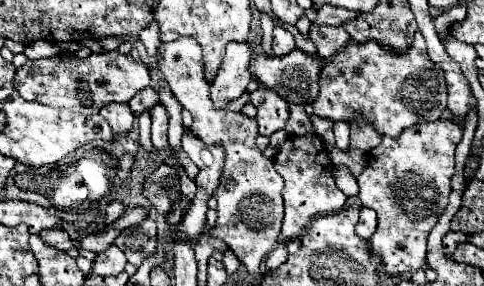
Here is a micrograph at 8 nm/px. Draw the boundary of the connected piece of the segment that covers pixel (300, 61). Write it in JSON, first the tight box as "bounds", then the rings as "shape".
{"bounds":[249,50,319,104],"shape":[[[293,50],[287,56],[259,56],[257,60],[251,60],[249,70],[251,74],[267,88],[275,90],[279,96],[283,96],[289,104],[309,104],[317,96],[317,80],[319,80],[319,58],[303,54],[301,50]]]}

